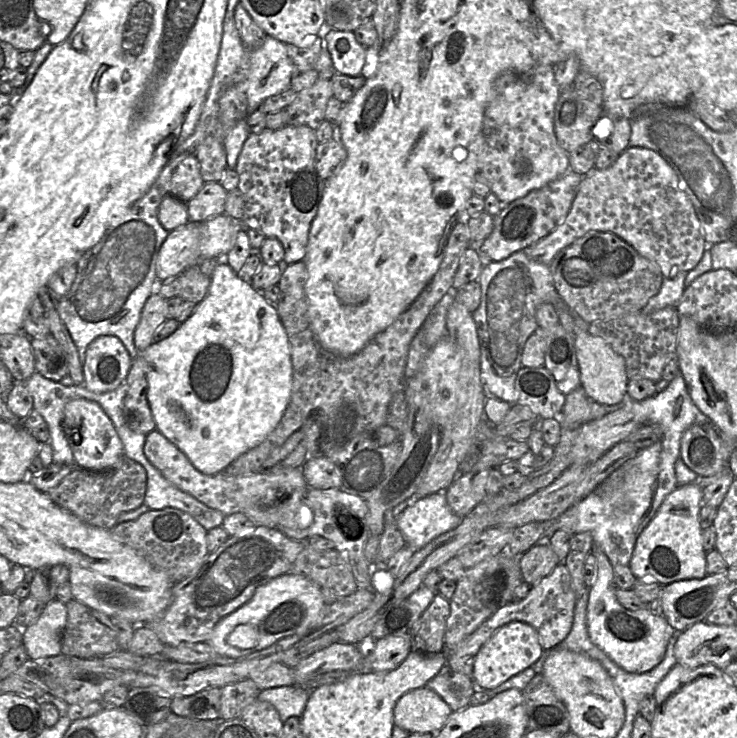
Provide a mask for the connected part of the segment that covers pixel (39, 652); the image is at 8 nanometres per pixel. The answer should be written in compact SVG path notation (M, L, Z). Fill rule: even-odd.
M56 598L48 602L37 620L22 635L28 658L37 660L61 654L66 621L66 605Z

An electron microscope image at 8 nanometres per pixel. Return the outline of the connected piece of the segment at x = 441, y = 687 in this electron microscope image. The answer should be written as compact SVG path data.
M447 664L425 687L436 692L449 705L452 712L467 707L474 693L472 679L455 672Z

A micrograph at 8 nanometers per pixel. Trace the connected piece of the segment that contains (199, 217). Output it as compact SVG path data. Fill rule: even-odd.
M220 182L204 183L200 191L187 202L189 221L202 223L224 214L227 194Z

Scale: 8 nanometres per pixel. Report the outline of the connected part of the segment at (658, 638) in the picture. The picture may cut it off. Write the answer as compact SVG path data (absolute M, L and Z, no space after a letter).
M594 541L591 553L597 560L597 576L589 588L587 605L587 630L590 640L627 672L648 672L663 660L669 640L676 630L663 615L645 609L625 609L615 596L613 566L608 557L594 545Z

